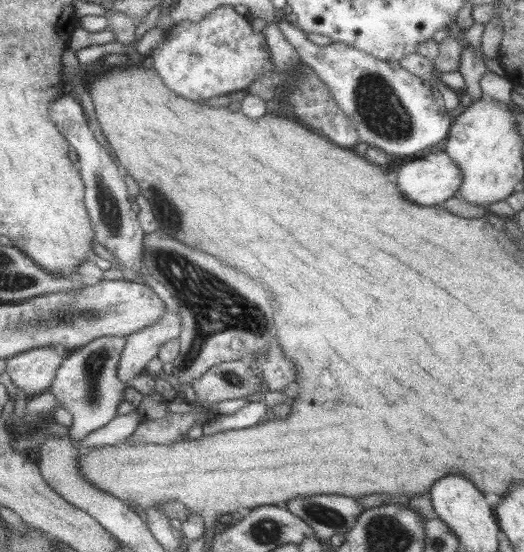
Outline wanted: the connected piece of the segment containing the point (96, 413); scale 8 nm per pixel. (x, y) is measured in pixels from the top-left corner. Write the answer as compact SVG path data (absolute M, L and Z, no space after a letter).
M126 336L98 337L88 345L70 351L60 365L55 380L47 391L55 395L60 406L71 413L73 425L68 433L72 441L85 439L89 433L105 427L117 417L118 406L123 402L125 389L128 387L117 378L117 369L125 344Z

